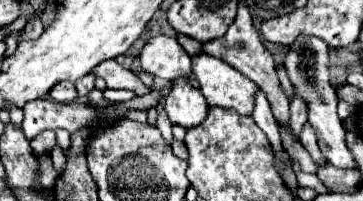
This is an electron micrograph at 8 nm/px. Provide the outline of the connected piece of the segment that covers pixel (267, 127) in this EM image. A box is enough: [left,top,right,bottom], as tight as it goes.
[252,88,290,160]

